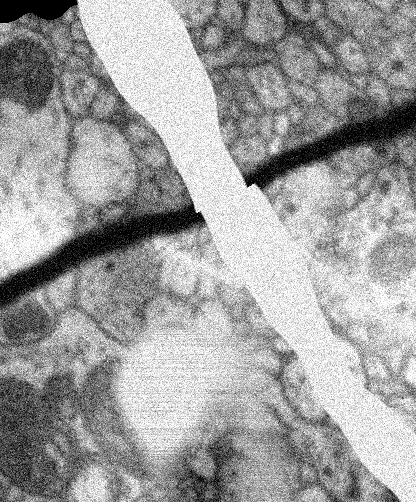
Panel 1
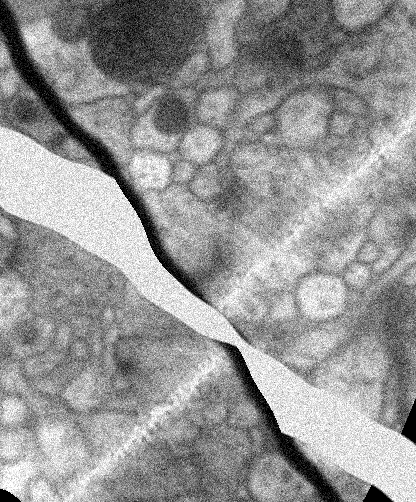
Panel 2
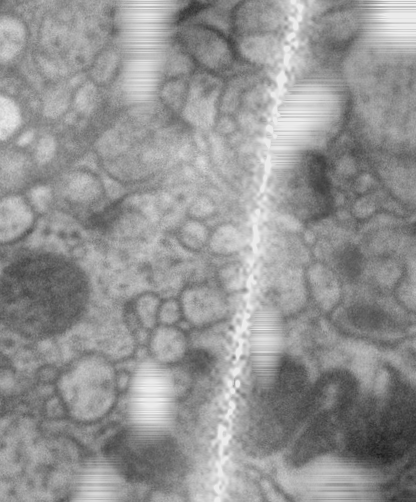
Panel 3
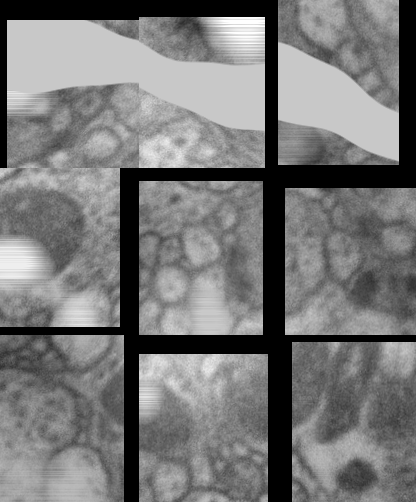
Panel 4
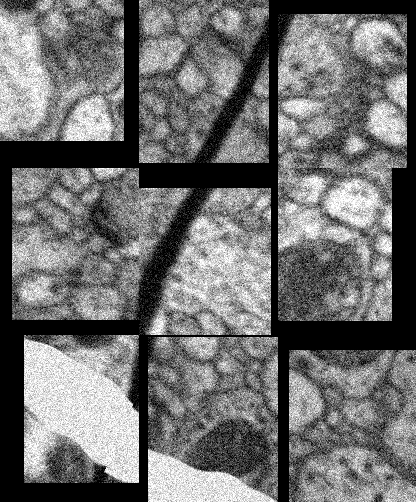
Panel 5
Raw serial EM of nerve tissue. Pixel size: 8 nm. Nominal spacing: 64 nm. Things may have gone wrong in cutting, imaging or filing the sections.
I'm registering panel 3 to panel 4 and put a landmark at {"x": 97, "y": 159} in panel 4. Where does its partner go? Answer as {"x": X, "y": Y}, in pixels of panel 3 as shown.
{"x": 80, "y": 201}

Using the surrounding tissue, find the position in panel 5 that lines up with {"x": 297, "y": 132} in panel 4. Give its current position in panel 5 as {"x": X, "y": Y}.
{"x": 115, "y": 201}

